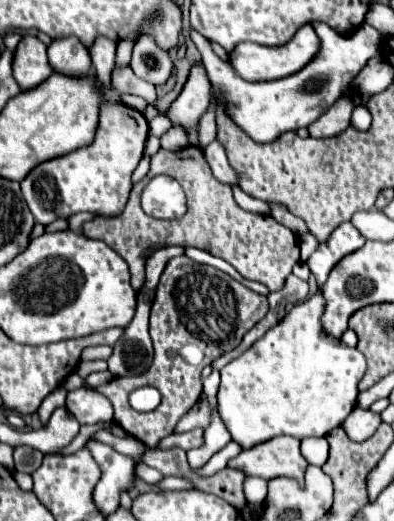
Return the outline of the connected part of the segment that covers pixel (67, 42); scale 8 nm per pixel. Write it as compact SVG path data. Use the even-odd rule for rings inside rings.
M59 37L49 45L49 61L55 71L67 75L87 75L91 55L77 37Z

